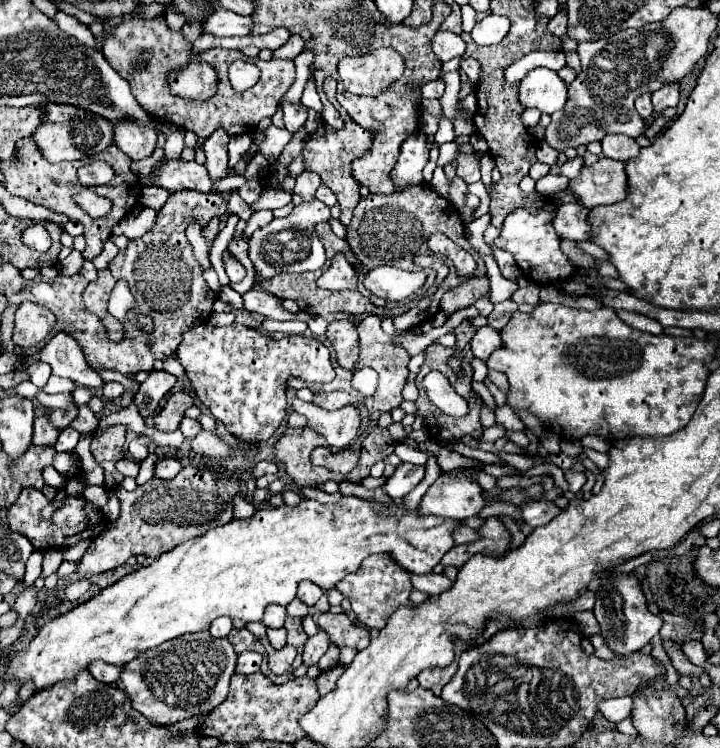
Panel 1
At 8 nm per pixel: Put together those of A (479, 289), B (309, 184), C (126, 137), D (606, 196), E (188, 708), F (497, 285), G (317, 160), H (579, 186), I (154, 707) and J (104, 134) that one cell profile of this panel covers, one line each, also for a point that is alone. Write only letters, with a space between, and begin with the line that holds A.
A
B
C
D H
E I
F
G
J

